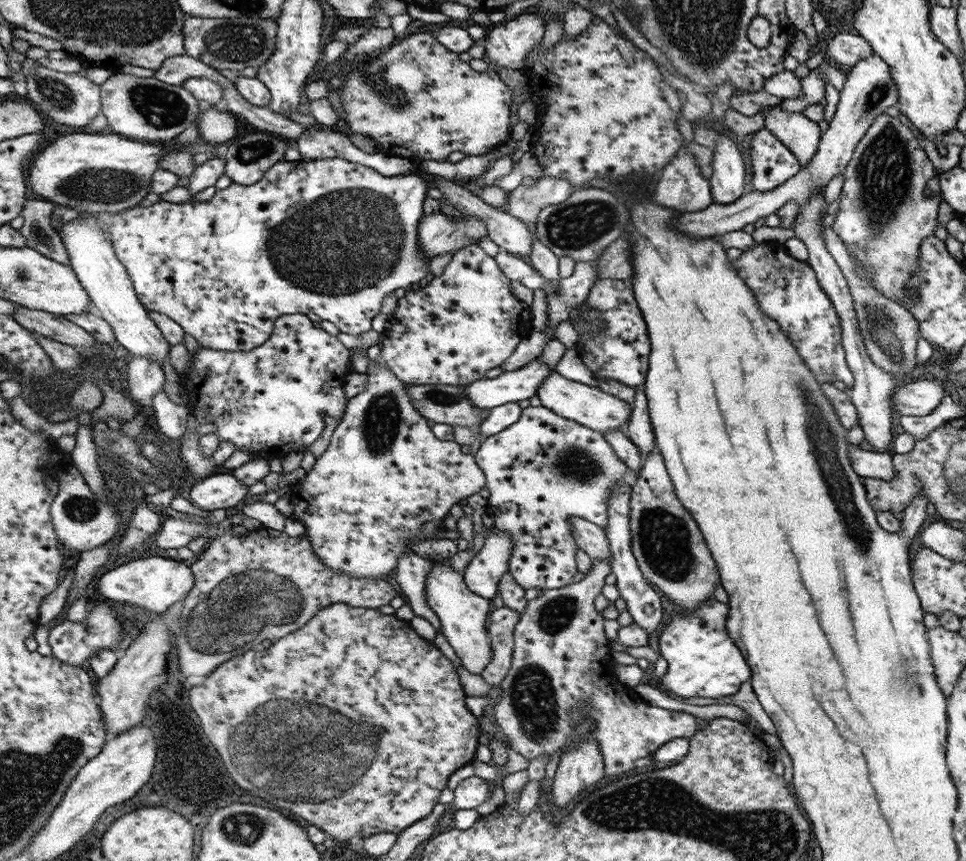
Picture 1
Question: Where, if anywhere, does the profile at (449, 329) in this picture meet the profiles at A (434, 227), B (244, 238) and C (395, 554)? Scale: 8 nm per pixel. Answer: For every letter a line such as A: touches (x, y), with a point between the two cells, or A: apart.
A: touches (467, 246)
B: touches (418, 284)
C: touches (394, 373)

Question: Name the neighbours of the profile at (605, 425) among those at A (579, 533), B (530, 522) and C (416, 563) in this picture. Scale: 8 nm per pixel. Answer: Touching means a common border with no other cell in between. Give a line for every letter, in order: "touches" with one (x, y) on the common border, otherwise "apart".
A: apart
B: touches (572, 419)
C: apart

